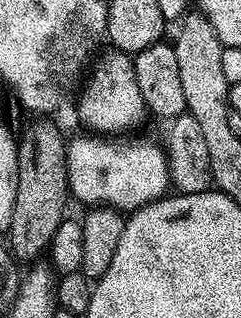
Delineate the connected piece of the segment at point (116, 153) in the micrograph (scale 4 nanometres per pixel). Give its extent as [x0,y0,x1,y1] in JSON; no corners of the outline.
[66,135,171,211]

